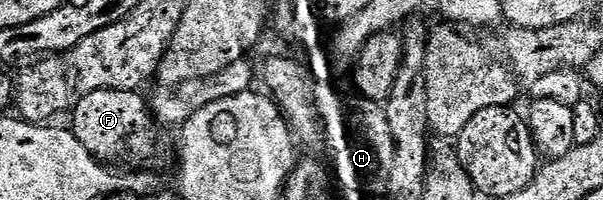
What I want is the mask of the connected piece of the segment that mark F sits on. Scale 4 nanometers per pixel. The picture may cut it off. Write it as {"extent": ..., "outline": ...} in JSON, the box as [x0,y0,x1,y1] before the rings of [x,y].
{"extent":[69,90,161,164],"outline":[[[94,90],[88,94],[78,95],[70,111],[72,114],[69,129],[100,164],[147,164],[150,158],[158,156],[161,130],[155,118],[152,117],[148,101],[141,95],[139,90]]]}

